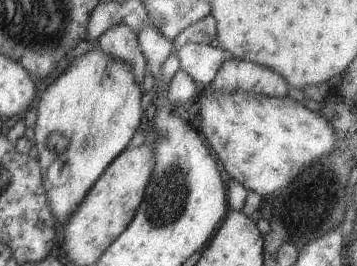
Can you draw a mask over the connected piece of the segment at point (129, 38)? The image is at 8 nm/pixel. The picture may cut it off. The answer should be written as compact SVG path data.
M124 23L111 25L100 35L98 49L100 53L106 53L106 57L114 57L114 61L124 61L130 65L142 93L145 93L143 81L147 72L146 59L140 50L136 31Z

